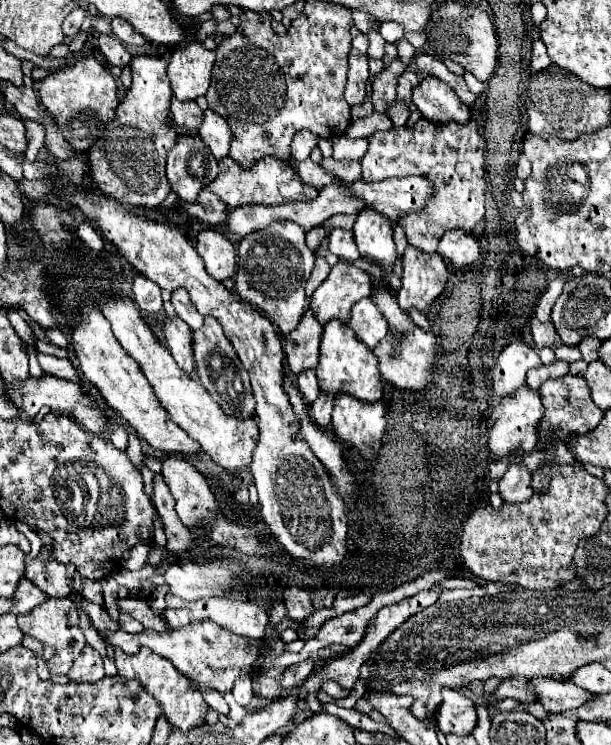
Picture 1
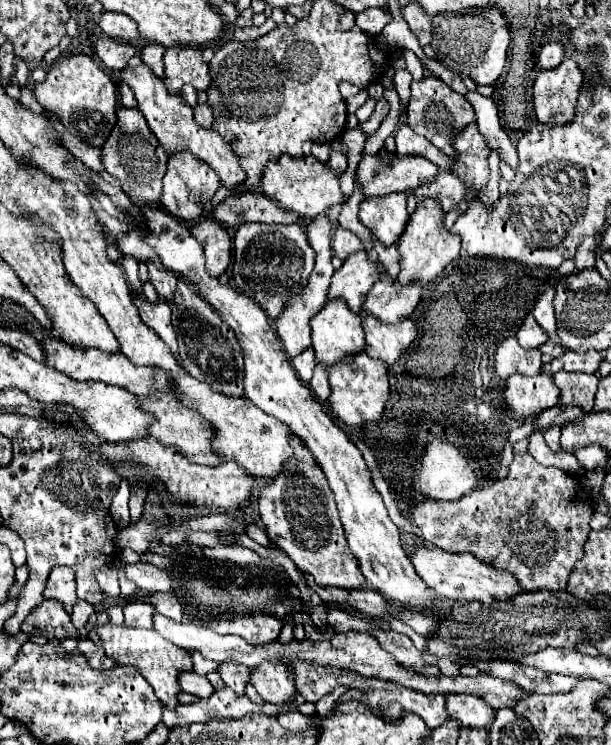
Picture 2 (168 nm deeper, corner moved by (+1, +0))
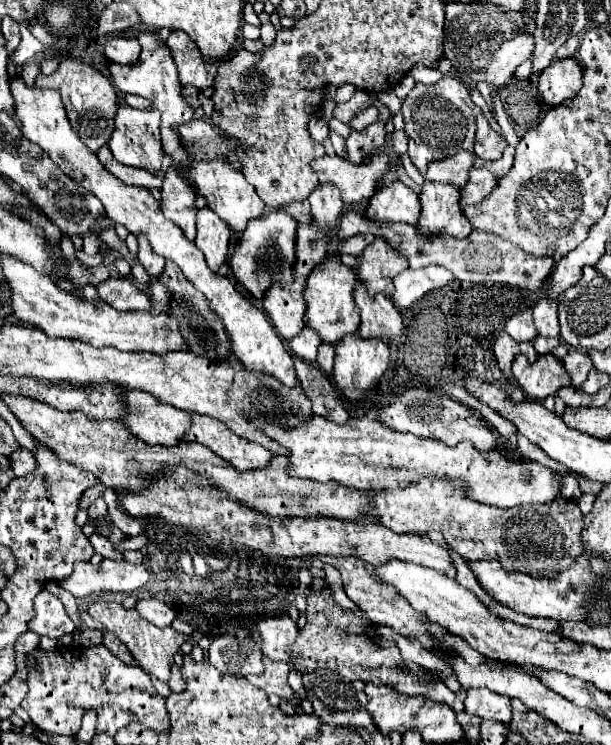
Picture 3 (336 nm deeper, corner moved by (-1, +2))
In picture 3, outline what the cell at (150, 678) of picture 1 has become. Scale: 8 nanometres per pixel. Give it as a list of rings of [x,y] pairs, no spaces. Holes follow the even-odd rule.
[[[96,601],[88,607],[88,613],[96,613],[96,619],[108,629],[112,631],[124,645],[128,645],[130,653],[134,655],[134,661],[150,675],[156,675],[162,681],[168,681],[170,677],[170,665],[174,663],[174,655],[181,648],[182,643],[186,641],[186,636],[178,631],[174,631],[172,627],[156,627],[154,623],[146,621],[140,617],[140,613],[136,609],[126,609],[122,603],[116,601]]]

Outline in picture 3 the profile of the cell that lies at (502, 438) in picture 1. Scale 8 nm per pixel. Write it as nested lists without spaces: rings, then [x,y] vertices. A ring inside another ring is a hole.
[[[552,353],[540,355],[534,363],[518,355],[512,363],[512,373],[518,379],[524,395],[534,401],[542,401],[560,387],[570,385],[570,375],[566,373],[562,361]]]

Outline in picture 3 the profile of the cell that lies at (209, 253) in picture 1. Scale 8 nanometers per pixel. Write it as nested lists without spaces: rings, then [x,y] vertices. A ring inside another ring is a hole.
[[[204,207],[198,211],[196,245],[212,271],[218,271],[218,267],[226,261],[230,235],[230,227],[212,209]]]

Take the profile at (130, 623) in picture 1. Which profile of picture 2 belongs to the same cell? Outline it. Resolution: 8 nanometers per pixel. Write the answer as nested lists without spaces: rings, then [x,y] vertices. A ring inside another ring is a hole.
[[[130,601],[124,605],[124,625],[152,629],[152,613],[154,607],[148,601]]]

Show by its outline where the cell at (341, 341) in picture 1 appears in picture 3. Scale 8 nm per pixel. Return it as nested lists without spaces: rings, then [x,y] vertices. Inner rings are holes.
[[[328,253],[326,261],[322,265],[316,265],[312,273],[308,275],[306,289],[304,289],[304,301],[306,301],[304,323],[312,327],[320,335],[322,341],[338,343],[344,335],[358,331],[360,313],[352,297],[354,285],[356,285],[356,275],[350,267],[346,267],[340,261],[338,253]]]

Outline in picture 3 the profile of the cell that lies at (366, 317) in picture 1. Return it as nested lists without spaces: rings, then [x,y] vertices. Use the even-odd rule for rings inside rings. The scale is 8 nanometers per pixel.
[[[428,265],[422,269],[406,269],[404,273],[394,277],[396,293],[392,295],[392,301],[396,307],[410,307],[420,297],[424,297],[428,291],[448,287],[456,281],[456,277],[438,265]]]

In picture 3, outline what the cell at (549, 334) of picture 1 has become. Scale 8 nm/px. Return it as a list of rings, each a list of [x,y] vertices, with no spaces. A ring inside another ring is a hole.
[[[532,309],[512,315],[506,323],[506,333],[512,335],[516,341],[532,341],[538,335],[532,323]]]

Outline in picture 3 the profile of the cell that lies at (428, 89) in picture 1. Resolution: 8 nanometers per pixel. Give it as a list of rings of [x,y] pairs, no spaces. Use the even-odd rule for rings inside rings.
[[[444,77],[434,85],[416,83],[416,87],[406,95],[402,103],[404,117],[404,133],[408,135],[408,155],[418,169],[418,173],[426,173],[428,163],[440,161],[442,157],[452,157],[458,151],[474,149],[476,135],[476,117],[482,113],[478,105],[474,105],[468,87],[454,79]]]

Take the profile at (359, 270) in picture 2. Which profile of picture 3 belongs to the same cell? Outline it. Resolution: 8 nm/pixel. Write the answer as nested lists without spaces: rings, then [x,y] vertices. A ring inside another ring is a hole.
[[[376,237],[374,243],[364,249],[358,261],[360,265],[358,269],[354,269],[358,283],[364,281],[372,297],[376,293],[390,297],[394,293],[392,279],[408,267],[406,257],[398,253],[392,245],[382,241],[382,237]]]

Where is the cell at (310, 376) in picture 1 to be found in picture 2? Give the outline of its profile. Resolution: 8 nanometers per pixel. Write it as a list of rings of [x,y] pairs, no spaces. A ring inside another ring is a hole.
[[[308,347],[304,353],[300,353],[296,359],[292,359],[292,365],[294,365],[298,377],[308,385],[310,379],[312,379],[312,371],[316,367],[316,363],[314,363],[314,349]]]

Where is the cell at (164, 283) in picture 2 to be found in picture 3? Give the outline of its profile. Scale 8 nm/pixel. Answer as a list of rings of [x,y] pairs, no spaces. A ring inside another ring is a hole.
[[[136,235],[136,239],[138,239],[138,259],[140,259],[140,263],[144,265],[144,269],[146,269],[150,275],[158,277],[158,275],[162,273],[162,269],[164,269],[164,259],[158,257],[158,255],[150,249],[150,243],[146,241],[146,237]]]

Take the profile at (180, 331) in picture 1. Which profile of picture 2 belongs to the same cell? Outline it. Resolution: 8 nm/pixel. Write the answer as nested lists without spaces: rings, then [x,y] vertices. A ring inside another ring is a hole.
[[[132,295],[134,297],[134,305],[138,307],[138,311],[140,311],[140,317],[142,317],[142,321],[150,327],[150,329],[154,329],[156,333],[158,333],[158,337],[170,347],[170,351],[174,353],[174,355],[178,355],[178,341],[176,341],[176,333],[174,333],[174,327],[172,327],[172,321],[170,321],[170,307],[166,305],[166,303],[162,303],[162,301],[158,301],[158,303],[150,303],[150,301],[146,301],[146,299],[140,299],[140,297],[136,297],[136,295]]]

